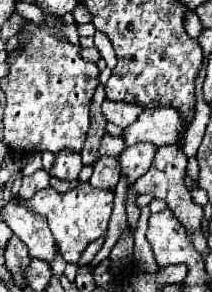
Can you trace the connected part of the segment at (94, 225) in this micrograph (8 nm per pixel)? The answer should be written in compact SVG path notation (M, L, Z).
M80 182L78 188L74 188L66 194L60 194L54 188L44 188L44 190L36 192L30 200L18 198L18 202L22 202L28 210L42 214L48 220L48 226L56 238L56 244L58 244L64 260L78 262L78 258L86 250L86 246L92 240L96 240L96 236L102 238L106 234L110 212L112 212L112 198L114 198L114 194L110 190L92 188L88 182Z

